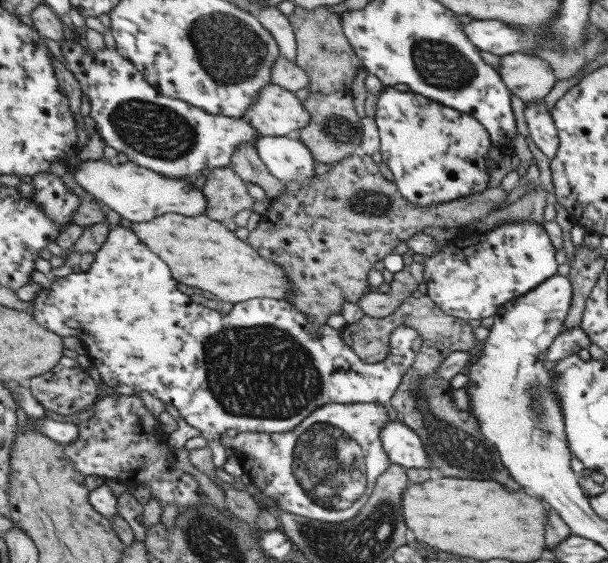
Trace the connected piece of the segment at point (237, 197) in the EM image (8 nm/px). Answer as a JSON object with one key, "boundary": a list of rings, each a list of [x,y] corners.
{"boundary":[[[229,166],[217,168],[207,176],[203,193],[207,200],[205,215],[212,220],[227,223],[240,210],[253,211],[254,199],[243,181]]]}

